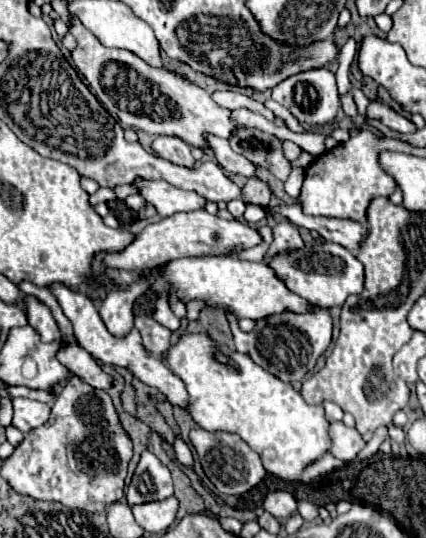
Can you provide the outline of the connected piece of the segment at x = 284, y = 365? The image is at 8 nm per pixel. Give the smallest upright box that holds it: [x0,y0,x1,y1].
[226,309,332,383]

